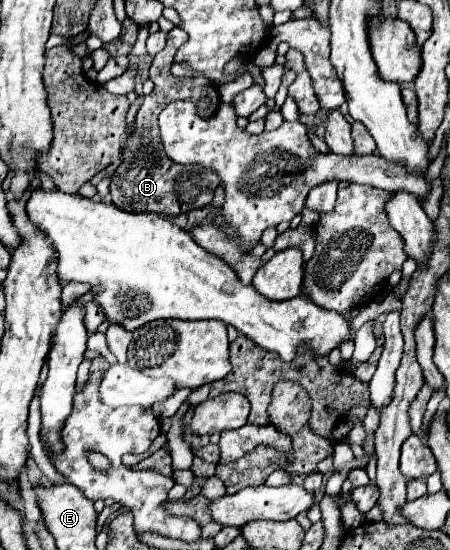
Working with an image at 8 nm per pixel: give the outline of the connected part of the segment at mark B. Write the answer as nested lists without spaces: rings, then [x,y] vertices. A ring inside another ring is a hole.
[[[174,28],[168,32],[168,42],[158,56],[154,56],[150,66],[150,80],[154,82],[152,94],[148,94],[136,114],[134,130],[126,138],[122,162],[116,168],[112,180],[110,180],[110,194],[112,204],[116,204],[122,210],[130,212],[156,212],[162,216],[178,216],[188,210],[202,208],[212,202],[214,190],[218,188],[220,180],[214,176],[214,172],[206,172],[202,168],[186,168],[176,162],[172,162],[160,142],[158,136],[158,114],[176,100],[192,100],[198,110],[206,110],[206,118],[214,116],[220,106],[220,96],[216,90],[216,84],[206,78],[176,78],[172,76],[170,68],[174,62],[176,50],[186,42],[186,32],[182,28]],[[202,174],[202,176],[200,176]]]

